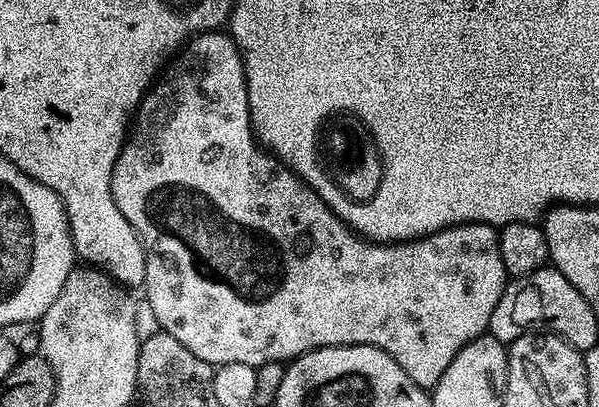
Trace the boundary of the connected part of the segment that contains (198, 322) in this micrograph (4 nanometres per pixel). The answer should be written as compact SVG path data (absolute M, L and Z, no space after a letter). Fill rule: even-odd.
M221 29L200 32L188 40L179 57L172 60L168 71L146 91L111 173L111 193L115 197L115 205L119 213L131 217L145 247L143 294L155 311L160 330L175 337L179 345L191 349L195 357L210 365L242 363L259 368L265 363L292 361L317 347L371 345L383 349L383 353L387 353L387 357L391 357L395 365L399 365L399 369L415 381L415 385L426 389L436 387L439 377L447 373L447 365L455 361L455 353L488 332L491 313L495 313L495 305L499 305L499 297L503 297L505 292L507 276L503 257L499 257L498 228L490 223L456 223L453 227L445 227L419 239L370 241L344 223L305 180L285 166L272 151L261 146L249 119L243 52L232 34Z

